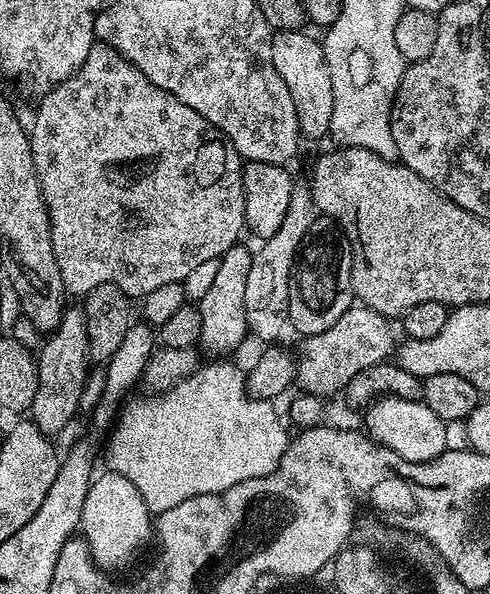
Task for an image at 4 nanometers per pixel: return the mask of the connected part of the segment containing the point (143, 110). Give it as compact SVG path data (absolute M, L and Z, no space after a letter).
M96 44L91 47L89 56L75 74L68 74L51 91L48 89L39 102L39 111L35 114L35 123L29 126L32 156L35 161L36 175L39 178L40 190L44 203L48 208L48 216L52 226L53 254L61 272L61 280L68 295L80 294L86 296L93 288L101 284L117 284L128 296L141 300L156 288L165 284L183 282L205 260L222 259L229 248L233 248L245 234L245 188L243 187L244 159L233 148L233 144L224 138L223 133L201 112L189 108L177 96L173 96L165 88L157 88L145 72L141 72L127 59L106 44Z

